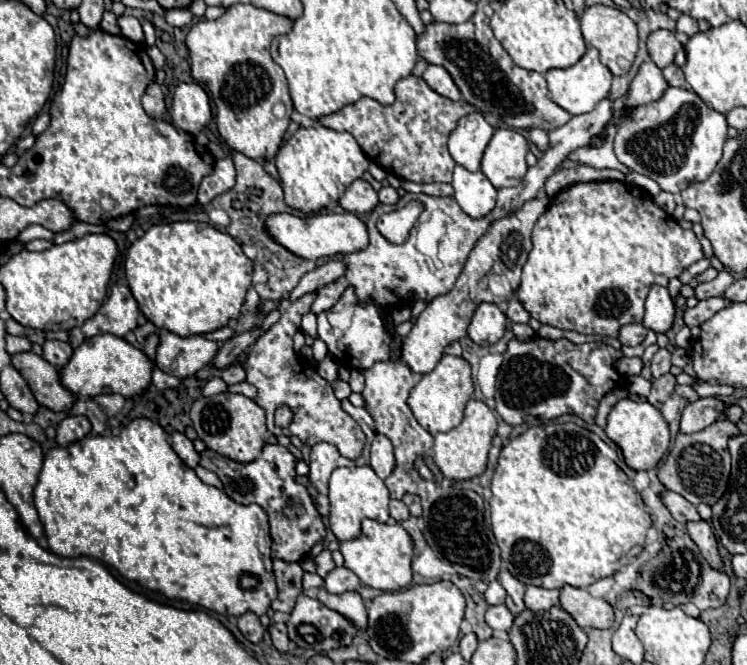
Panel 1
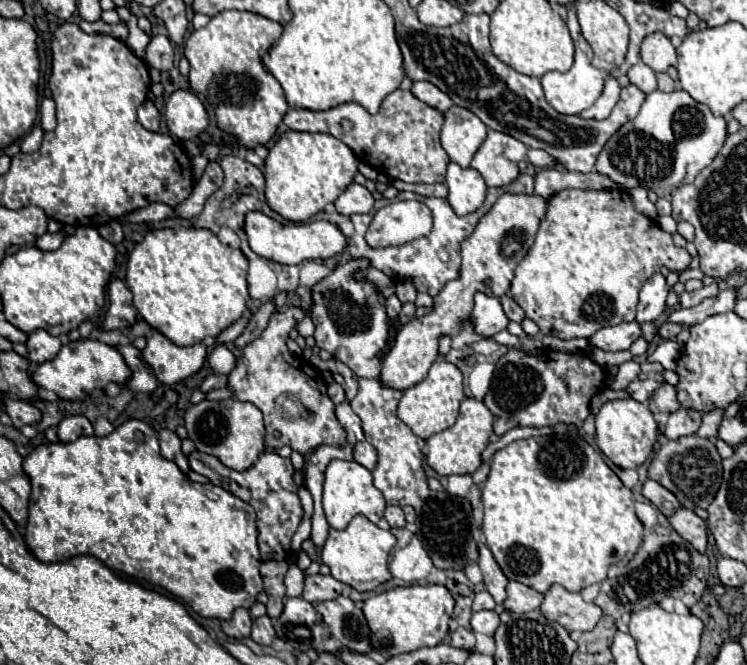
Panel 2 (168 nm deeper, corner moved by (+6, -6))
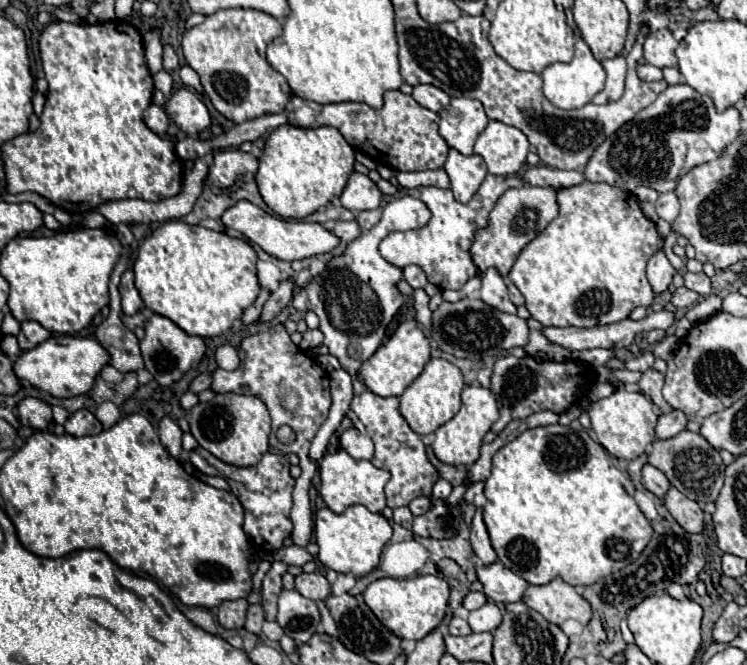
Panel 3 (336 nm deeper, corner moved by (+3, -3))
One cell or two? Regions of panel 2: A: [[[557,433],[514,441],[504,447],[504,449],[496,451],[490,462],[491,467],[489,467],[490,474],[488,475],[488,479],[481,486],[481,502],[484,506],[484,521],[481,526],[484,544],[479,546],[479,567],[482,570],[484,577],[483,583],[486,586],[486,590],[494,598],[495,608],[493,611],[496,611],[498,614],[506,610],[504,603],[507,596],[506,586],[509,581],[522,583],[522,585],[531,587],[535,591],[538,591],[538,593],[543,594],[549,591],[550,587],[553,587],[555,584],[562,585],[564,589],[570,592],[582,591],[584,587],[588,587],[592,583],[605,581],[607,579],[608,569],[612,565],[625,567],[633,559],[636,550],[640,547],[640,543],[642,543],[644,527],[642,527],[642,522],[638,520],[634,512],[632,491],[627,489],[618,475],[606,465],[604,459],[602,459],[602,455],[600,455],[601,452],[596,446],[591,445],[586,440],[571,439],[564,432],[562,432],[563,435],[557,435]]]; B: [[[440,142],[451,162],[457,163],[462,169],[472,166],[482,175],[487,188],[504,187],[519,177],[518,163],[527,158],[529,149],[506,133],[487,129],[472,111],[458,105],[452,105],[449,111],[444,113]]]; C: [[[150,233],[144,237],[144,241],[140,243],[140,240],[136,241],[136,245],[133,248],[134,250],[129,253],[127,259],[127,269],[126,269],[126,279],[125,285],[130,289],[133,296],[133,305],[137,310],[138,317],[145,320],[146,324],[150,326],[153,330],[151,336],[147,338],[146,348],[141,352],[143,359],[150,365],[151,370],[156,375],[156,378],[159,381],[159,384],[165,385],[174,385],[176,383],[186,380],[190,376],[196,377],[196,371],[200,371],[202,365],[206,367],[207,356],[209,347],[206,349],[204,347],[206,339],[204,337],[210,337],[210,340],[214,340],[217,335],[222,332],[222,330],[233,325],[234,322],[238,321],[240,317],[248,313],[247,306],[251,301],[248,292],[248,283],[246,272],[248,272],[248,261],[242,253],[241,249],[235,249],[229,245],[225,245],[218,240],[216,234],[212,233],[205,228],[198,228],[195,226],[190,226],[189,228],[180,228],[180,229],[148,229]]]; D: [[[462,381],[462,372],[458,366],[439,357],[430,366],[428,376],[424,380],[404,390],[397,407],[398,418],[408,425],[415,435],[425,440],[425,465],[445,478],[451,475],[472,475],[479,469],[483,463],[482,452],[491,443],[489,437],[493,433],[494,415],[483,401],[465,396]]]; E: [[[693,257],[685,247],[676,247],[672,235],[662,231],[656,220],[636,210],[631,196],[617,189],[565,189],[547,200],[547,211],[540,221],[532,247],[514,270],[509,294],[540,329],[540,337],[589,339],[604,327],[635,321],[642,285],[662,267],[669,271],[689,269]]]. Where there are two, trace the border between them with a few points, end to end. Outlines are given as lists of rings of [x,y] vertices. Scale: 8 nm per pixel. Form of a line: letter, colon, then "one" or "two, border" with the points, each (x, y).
A: two, border (483, 544), (495, 562), (509, 580)
B: two, border (489, 130), (485, 139), (471, 158), (471, 165)
C: two, border (153, 330), (158, 330), (175, 344), (179, 345), (203, 342)
D: two, border (465, 396), (461, 400), (453, 425), (432, 434), (425, 440)
E: one

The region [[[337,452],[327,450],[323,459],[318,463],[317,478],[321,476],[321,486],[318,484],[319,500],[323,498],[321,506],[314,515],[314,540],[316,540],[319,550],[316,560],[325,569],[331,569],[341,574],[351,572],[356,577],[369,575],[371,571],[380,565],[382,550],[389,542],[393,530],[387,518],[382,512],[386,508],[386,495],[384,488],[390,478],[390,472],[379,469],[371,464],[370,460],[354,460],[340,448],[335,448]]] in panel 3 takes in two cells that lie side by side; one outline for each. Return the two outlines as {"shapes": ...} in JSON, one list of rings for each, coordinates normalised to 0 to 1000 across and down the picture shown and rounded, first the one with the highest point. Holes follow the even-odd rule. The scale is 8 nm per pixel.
{"shapes":[[[[455,674],[451,680],[438,677],[432,690],[426,696],[424,719],[430,716],[430,731],[426,728],[427,752],[432,749],[431,758],[438,759],[448,771],[461,770],[463,764],[474,759],[485,759],[495,770],[511,771],[517,764],[517,744],[514,734],[522,719],[522,710],[507,705],[497,698],[495,692],[474,692]]],[[[481,758],[456,771],[446,770],[438,759],[427,761],[423,768],[419,808],[427,821],[423,842],[430,851],[456,863],[470,860],[481,869],[506,854],[511,827],[526,803],[523,788],[511,771],[495,770]]]]}

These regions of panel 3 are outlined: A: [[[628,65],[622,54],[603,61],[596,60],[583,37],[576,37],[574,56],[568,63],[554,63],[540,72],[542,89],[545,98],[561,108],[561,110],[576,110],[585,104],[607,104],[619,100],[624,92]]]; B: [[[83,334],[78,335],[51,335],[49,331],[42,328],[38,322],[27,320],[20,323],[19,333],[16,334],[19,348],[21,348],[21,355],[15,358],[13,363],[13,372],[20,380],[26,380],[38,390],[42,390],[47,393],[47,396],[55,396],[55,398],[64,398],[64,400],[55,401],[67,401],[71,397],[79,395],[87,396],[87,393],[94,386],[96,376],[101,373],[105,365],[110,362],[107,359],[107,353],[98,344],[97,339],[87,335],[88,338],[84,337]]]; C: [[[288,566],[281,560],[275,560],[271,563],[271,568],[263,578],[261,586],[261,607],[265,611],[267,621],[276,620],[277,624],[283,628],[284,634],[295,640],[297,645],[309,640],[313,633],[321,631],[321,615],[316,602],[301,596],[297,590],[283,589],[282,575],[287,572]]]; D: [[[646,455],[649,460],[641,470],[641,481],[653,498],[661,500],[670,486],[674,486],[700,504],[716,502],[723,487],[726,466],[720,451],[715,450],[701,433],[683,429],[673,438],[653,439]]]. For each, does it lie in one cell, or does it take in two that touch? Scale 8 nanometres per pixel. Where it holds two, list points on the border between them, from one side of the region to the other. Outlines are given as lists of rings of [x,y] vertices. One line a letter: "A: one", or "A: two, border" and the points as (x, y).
A: two, border (601, 61), (600, 64), (605, 73), (605, 81), (601, 89), (591, 99), (592, 102)
B: two, border (52, 335), (33, 347), (22, 351)
C: two, border (283, 589), (277, 598), (276, 619)
D: two, border (647, 463), (656, 467), (671, 485)

